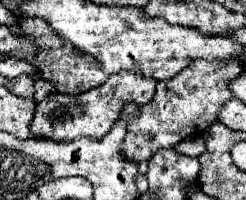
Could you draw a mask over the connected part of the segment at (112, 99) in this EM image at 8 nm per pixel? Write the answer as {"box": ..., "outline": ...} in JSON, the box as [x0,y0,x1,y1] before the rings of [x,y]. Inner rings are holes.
{"box":[31,70,157,142],"outline":[[[139,70],[135,72],[119,72],[115,76],[109,76],[103,86],[91,88],[79,96],[67,96],[67,94],[51,94],[51,98],[45,98],[35,106],[35,118],[31,120],[31,136],[43,138],[43,140],[57,140],[57,142],[71,142],[79,136],[87,138],[103,138],[117,120],[121,108],[127,102],[147,104],[155,94],[157,80],[143,76]]]}

